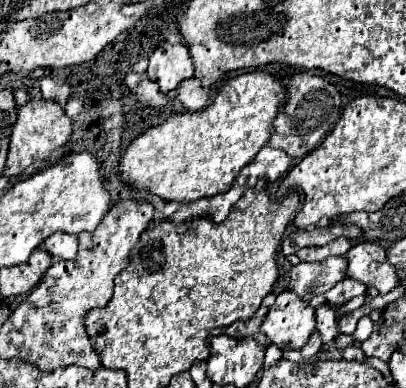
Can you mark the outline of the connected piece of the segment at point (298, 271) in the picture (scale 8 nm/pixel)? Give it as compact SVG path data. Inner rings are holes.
M342 256L326 258L316 264L296 264L290 270L288 290L294 290L300 298L310 302L314 296L324 294L346 276L346 260Z

